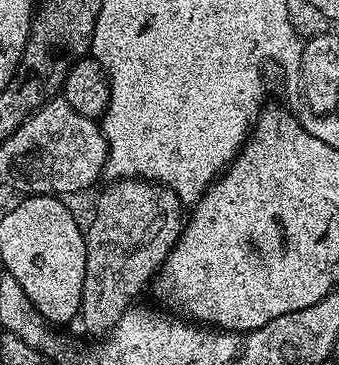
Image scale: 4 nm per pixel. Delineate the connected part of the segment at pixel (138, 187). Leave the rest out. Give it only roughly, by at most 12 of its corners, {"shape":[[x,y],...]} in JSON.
{"shape":[[116,180],[86,225],[79,316],[103,338],[183,231],[169,188]]}

